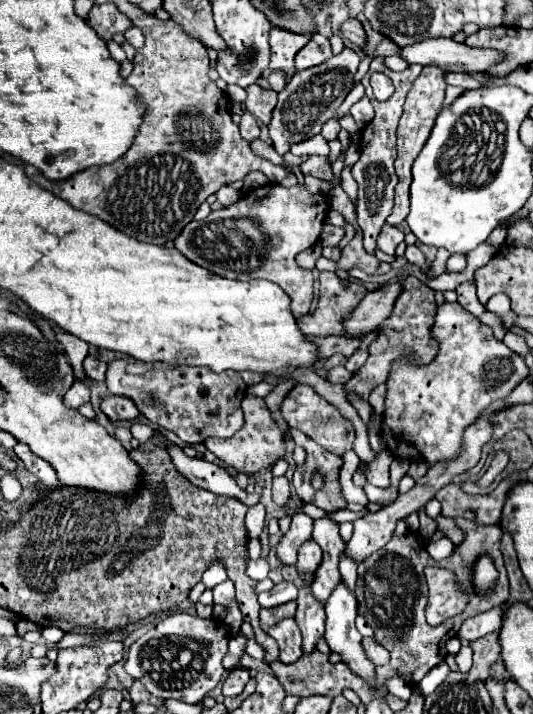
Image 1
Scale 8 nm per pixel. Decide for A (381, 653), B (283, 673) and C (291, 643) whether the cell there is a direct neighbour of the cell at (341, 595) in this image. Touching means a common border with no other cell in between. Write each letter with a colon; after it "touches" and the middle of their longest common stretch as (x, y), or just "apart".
A: touches (365, 653)
B: touches (347, 665)
C: apart

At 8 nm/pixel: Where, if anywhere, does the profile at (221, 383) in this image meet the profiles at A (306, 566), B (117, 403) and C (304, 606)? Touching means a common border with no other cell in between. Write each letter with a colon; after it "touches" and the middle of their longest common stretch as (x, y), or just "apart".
A: apart
B: touches (129, 399)
C: apart

